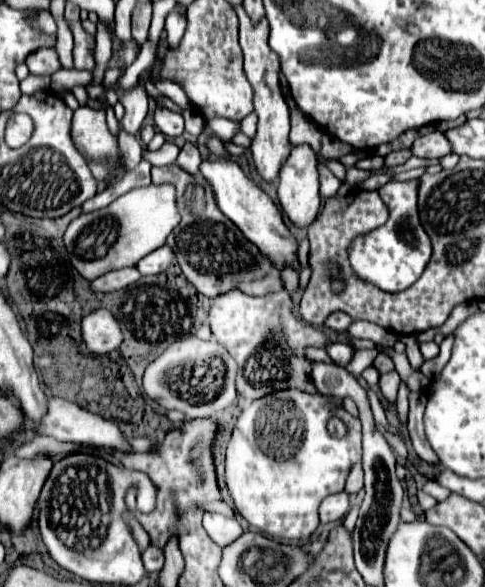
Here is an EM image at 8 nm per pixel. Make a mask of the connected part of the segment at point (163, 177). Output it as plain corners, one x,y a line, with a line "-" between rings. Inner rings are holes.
176,164
152,168
152,182
158,184
158,182
166,182
166,180
174,182
174,186
178,190
180,212
182,212
182,222
178,224
178,228
174,228
174,232
166,244
176,254
182,274
198,292
202,292
208,298
216,298
234,288
238,288
250,296
264,296
268,292
284,290
280,270
274,266
274,262
266,254
262,254
250,240
246,240
246,236
238,230
238,226
234,226
226,216
218,218
216,208
208,210
208,222
200,222
198,216
190,216
184,194
186,194
188,184
194,182
192,176
182,172

